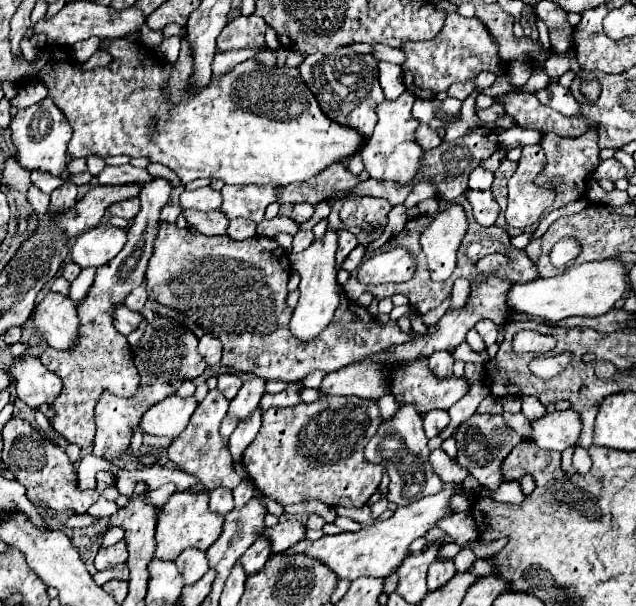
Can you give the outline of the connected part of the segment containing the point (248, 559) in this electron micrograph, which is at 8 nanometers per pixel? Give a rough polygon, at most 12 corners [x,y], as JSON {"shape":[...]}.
{"shape":[[256,539],[238,559],[246,575],[264,567],[270,543]]}

